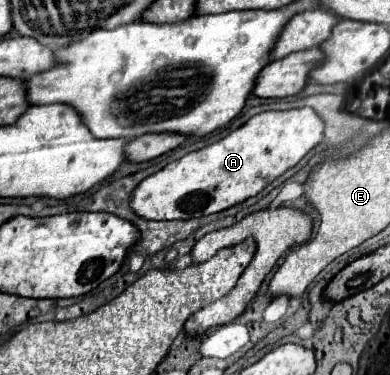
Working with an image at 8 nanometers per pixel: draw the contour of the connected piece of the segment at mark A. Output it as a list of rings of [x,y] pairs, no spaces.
[[[312,108],[262,112],[226,138],[190,152],[144,178],[130,196],[130,208],[146,220],[188,220],[226,210],[256,196],[270,182],[296,166],[324,136],[324,122]]]

